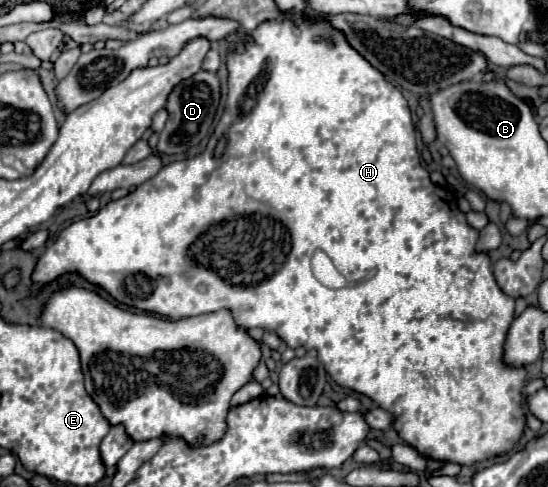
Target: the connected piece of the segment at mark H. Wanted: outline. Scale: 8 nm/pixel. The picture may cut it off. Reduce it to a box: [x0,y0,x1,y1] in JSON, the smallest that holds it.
[31,17,529,465]

